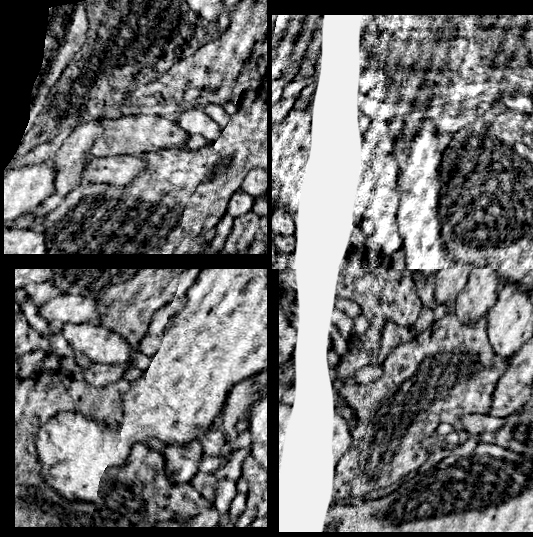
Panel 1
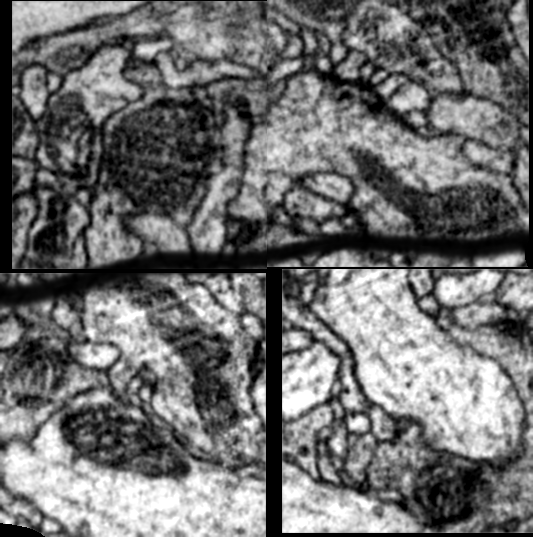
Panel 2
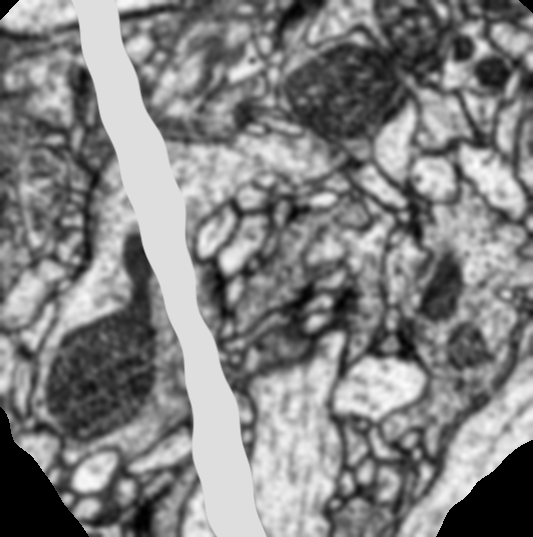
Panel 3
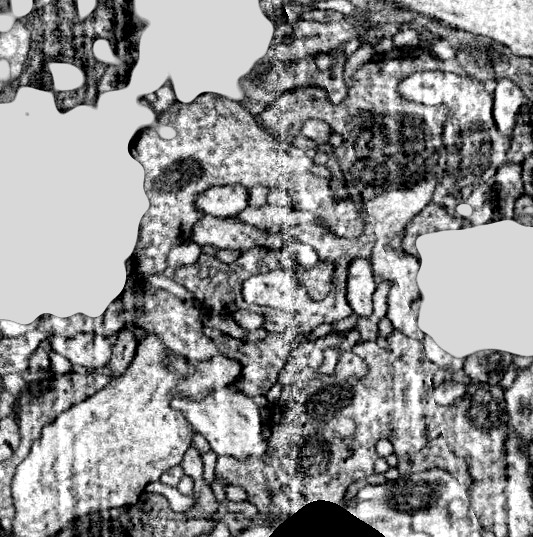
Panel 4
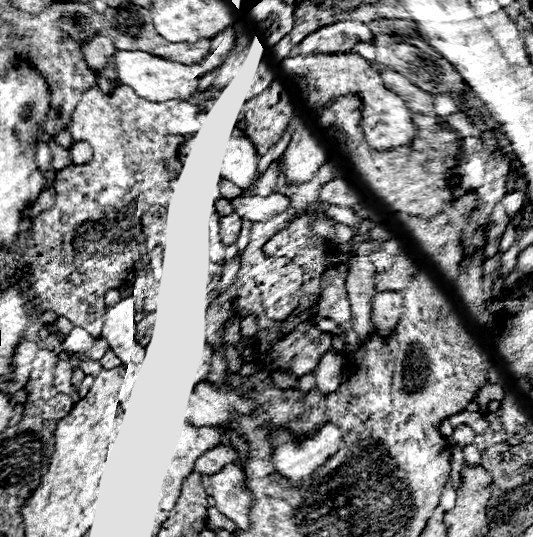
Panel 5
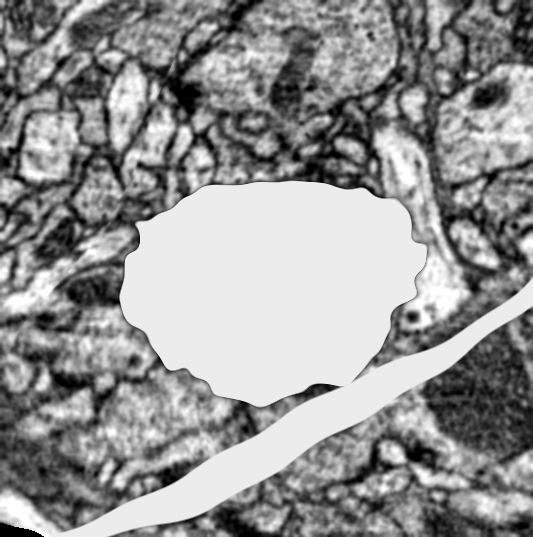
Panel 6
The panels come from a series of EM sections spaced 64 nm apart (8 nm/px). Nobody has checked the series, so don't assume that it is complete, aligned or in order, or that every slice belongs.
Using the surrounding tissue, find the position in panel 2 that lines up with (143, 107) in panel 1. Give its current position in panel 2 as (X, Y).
(455, 85)

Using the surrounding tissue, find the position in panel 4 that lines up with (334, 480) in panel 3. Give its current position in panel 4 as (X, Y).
(164, 466)

